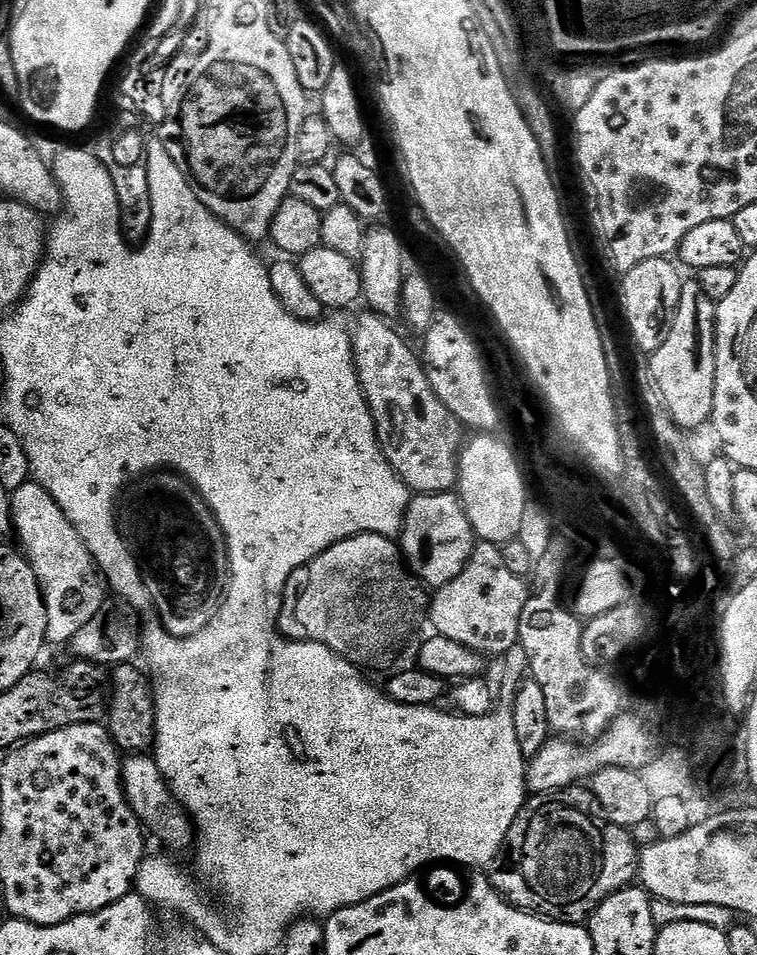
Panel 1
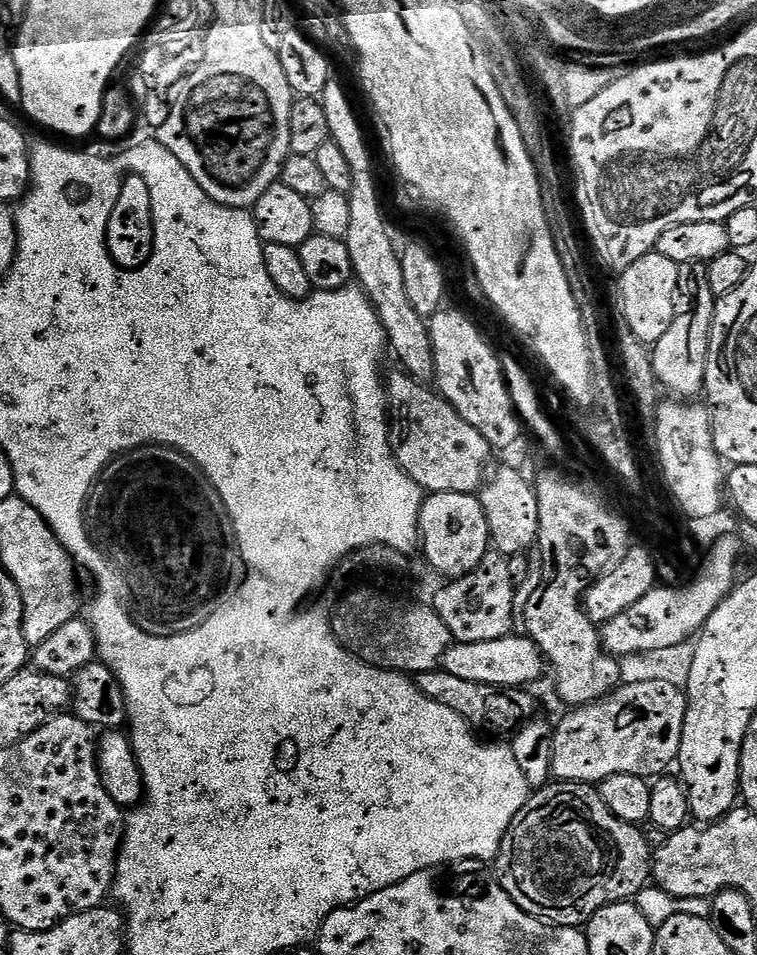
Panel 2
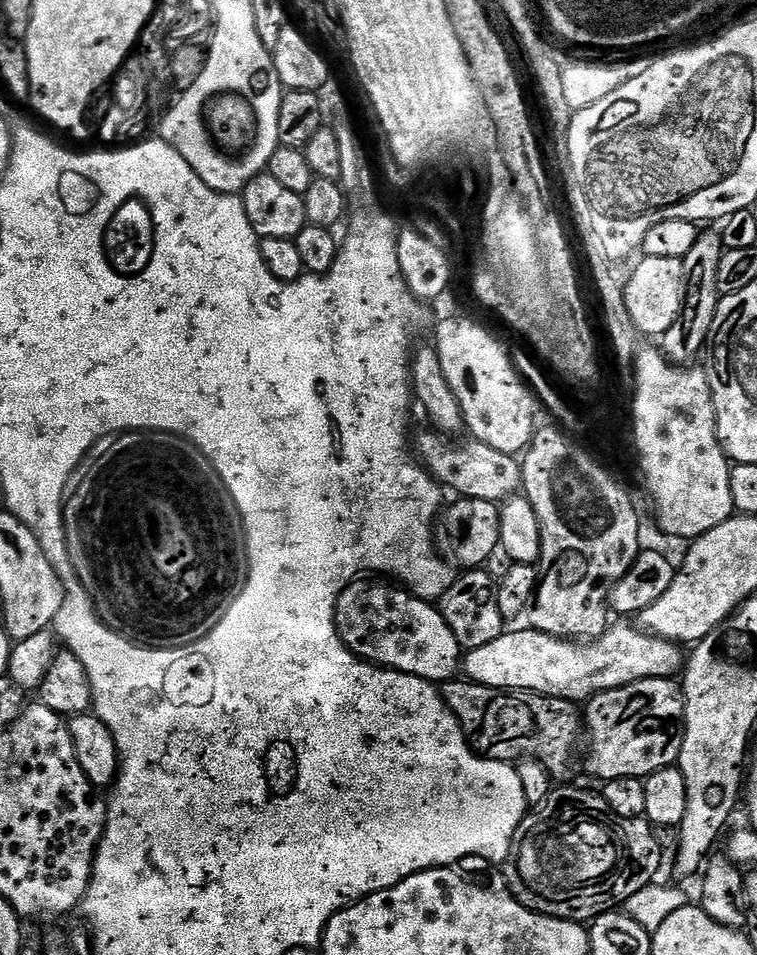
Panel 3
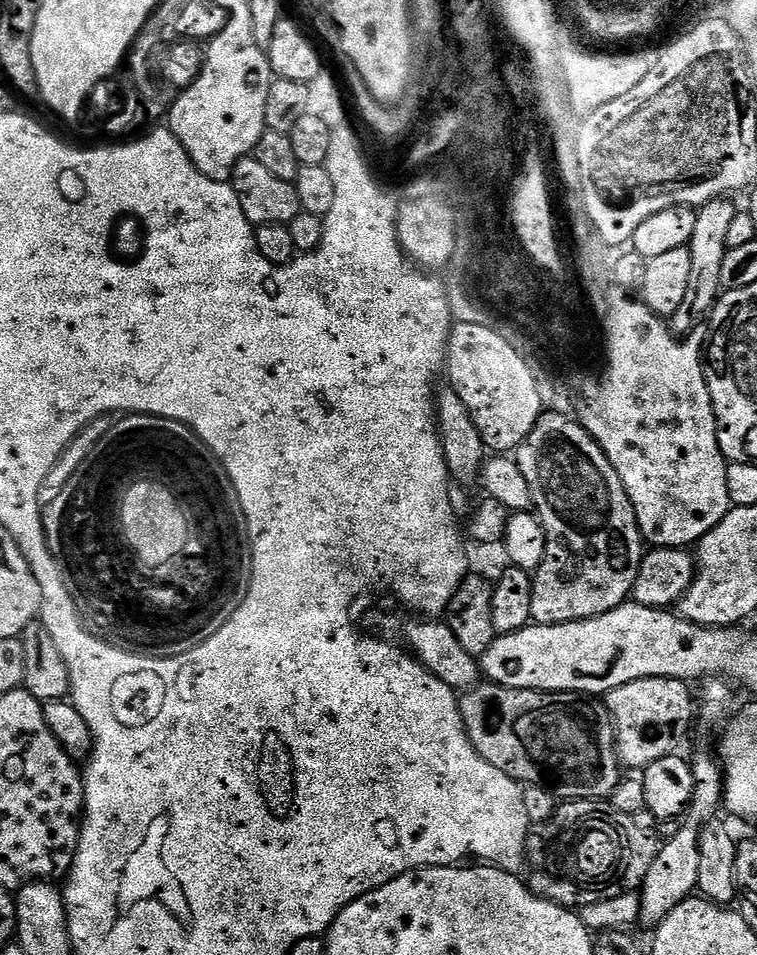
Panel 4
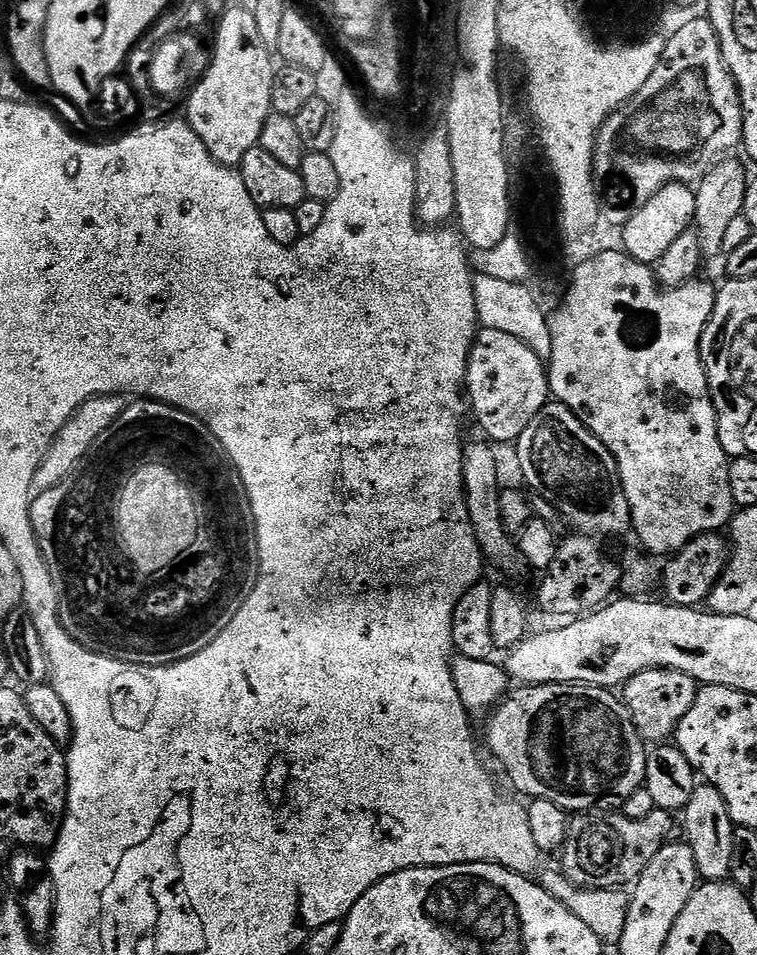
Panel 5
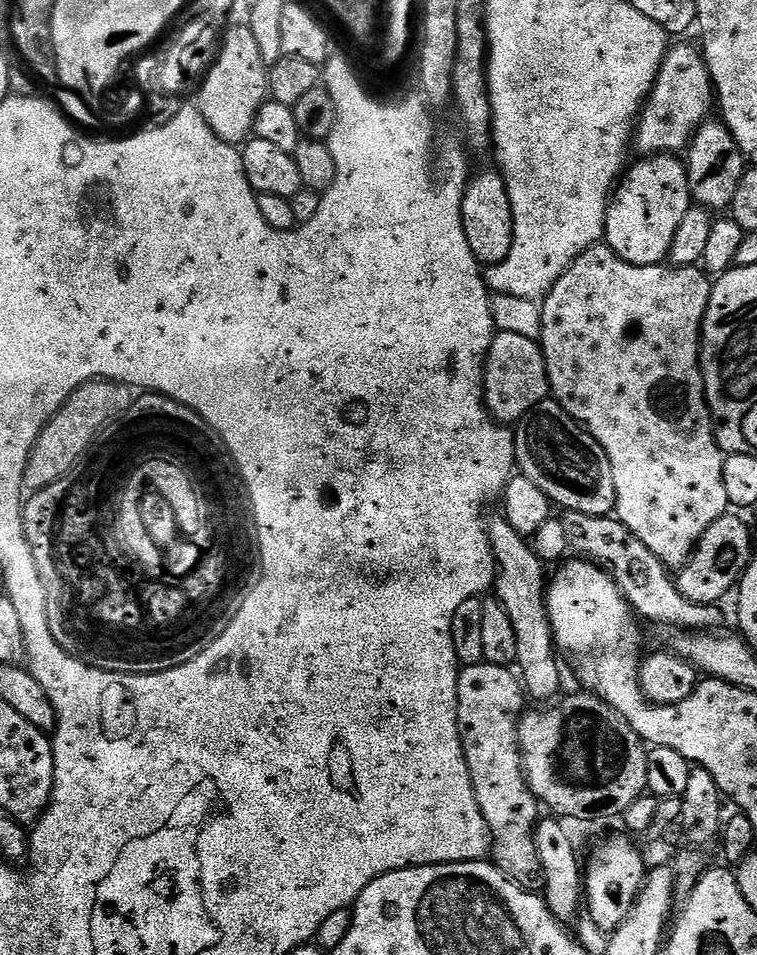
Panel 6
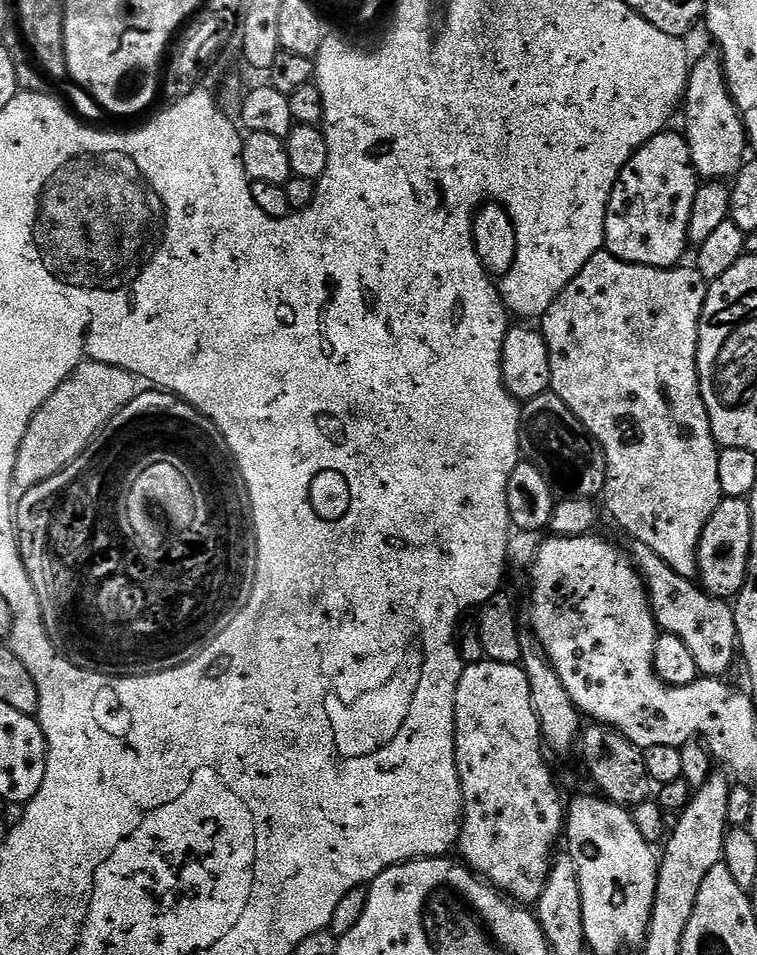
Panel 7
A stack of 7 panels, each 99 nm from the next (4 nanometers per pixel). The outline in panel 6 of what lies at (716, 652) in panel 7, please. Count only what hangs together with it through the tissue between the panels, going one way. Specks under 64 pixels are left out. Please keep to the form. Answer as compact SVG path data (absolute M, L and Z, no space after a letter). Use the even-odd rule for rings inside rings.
M563 509L559 520L566 532L569 549L609 572L620 592L641 619L644 617L660 624L670 624L678 630L717 629L715 627L720 622L721 609L717 605L692 603L684 598L664 563L616 517L592 516Z

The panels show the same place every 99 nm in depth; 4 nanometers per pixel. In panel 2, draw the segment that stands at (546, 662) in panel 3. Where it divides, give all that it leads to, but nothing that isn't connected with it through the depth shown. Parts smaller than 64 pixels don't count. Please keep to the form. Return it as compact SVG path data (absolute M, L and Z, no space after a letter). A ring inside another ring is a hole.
M509 634L494 642L476 642L474 644L453 643L442 661L443 671L454 674L466 682L478 682L505 690L520 690L524 684L532 684L543 672L546 672L544 655L527 635Z

